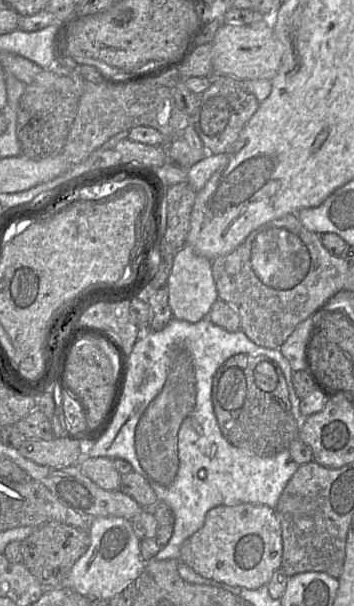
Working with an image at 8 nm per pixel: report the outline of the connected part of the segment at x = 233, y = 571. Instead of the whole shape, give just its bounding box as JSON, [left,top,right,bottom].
[179,503,282,589]

